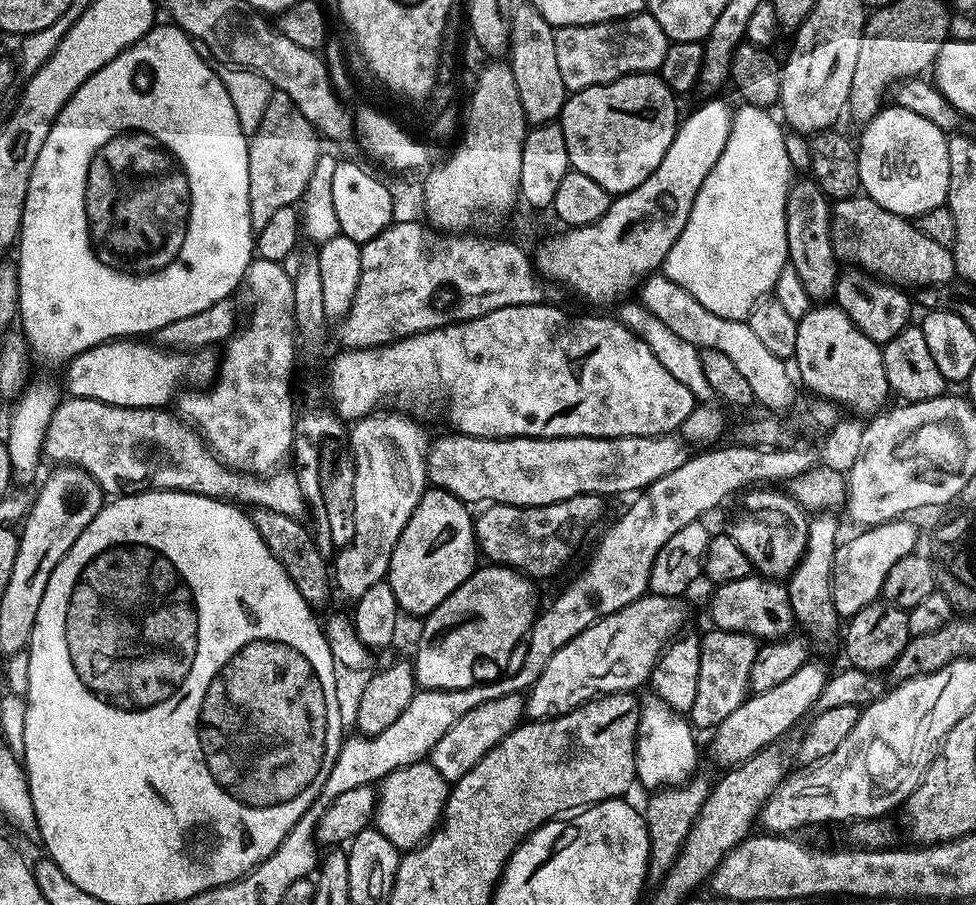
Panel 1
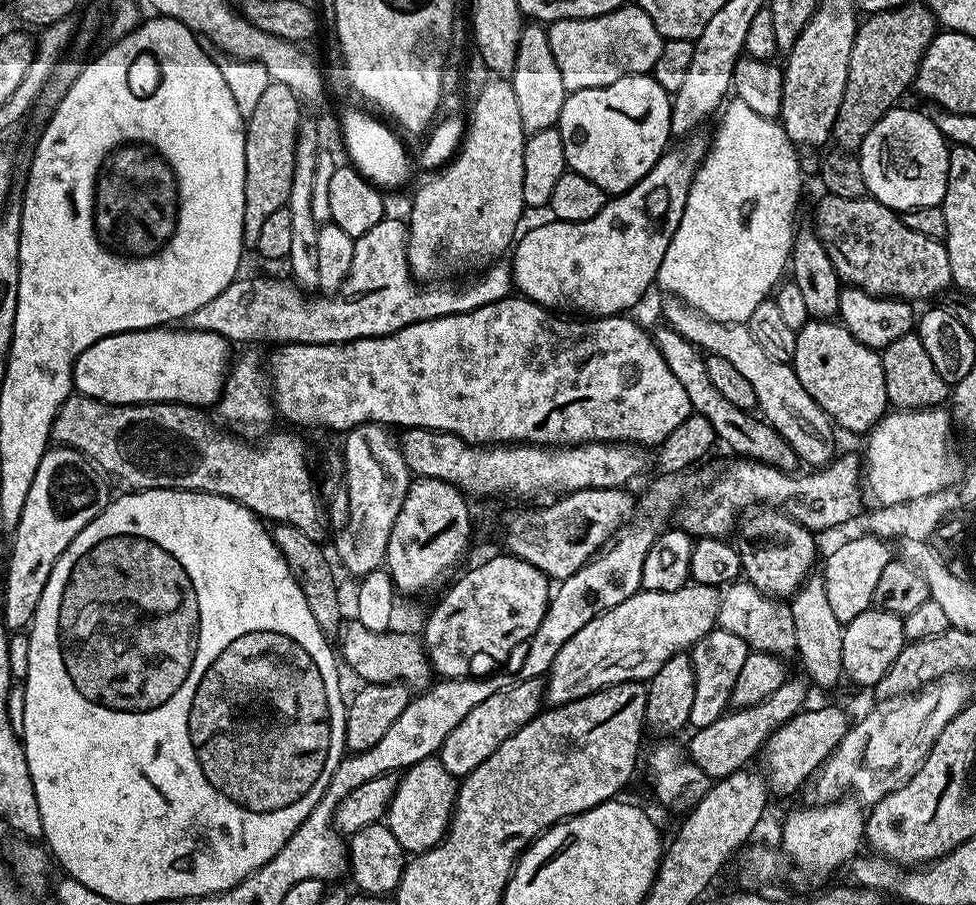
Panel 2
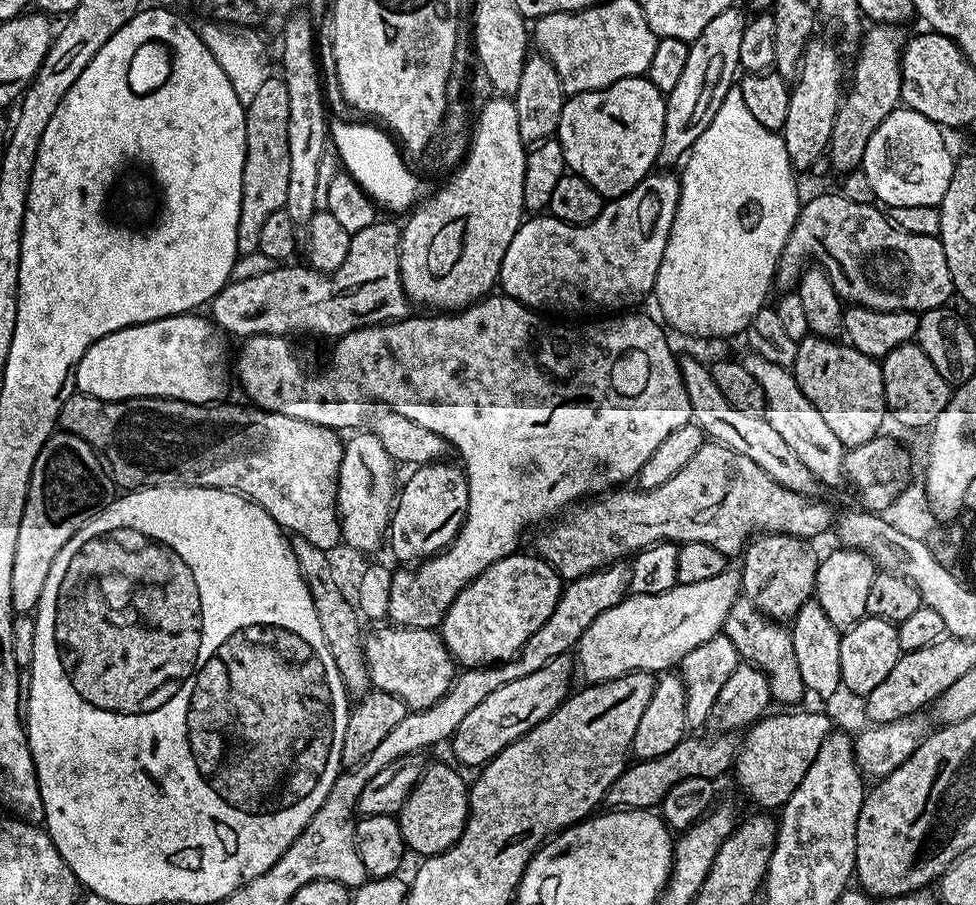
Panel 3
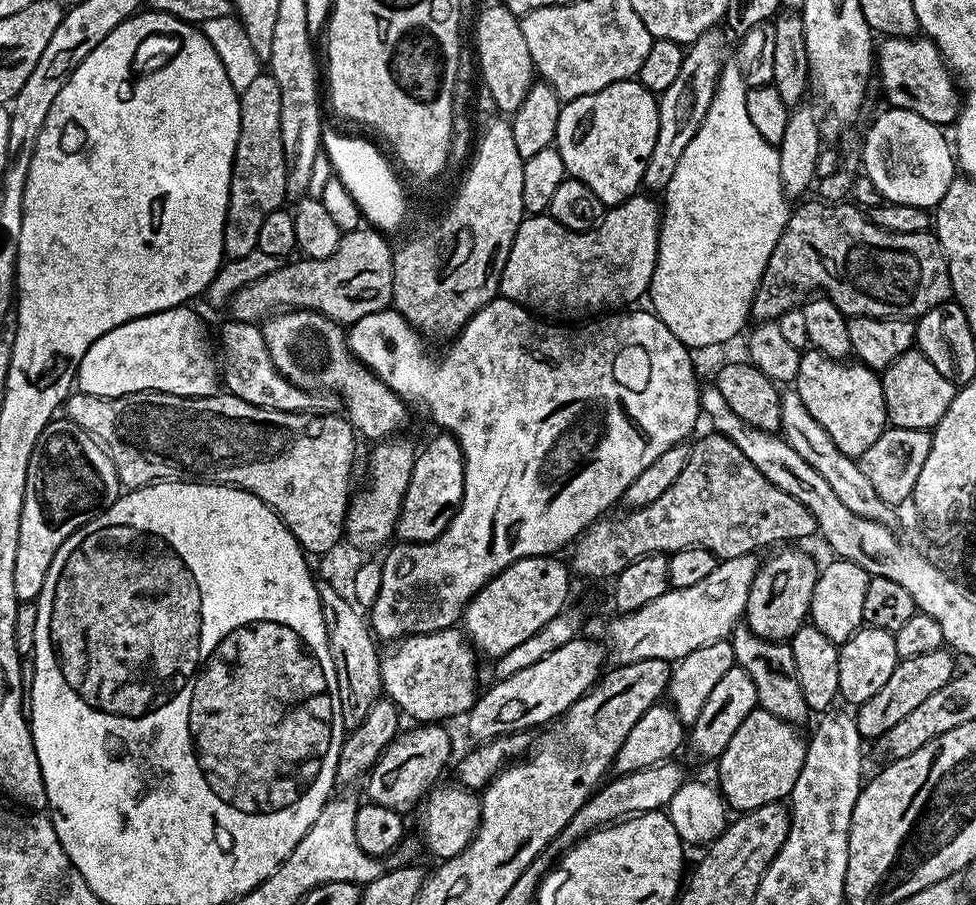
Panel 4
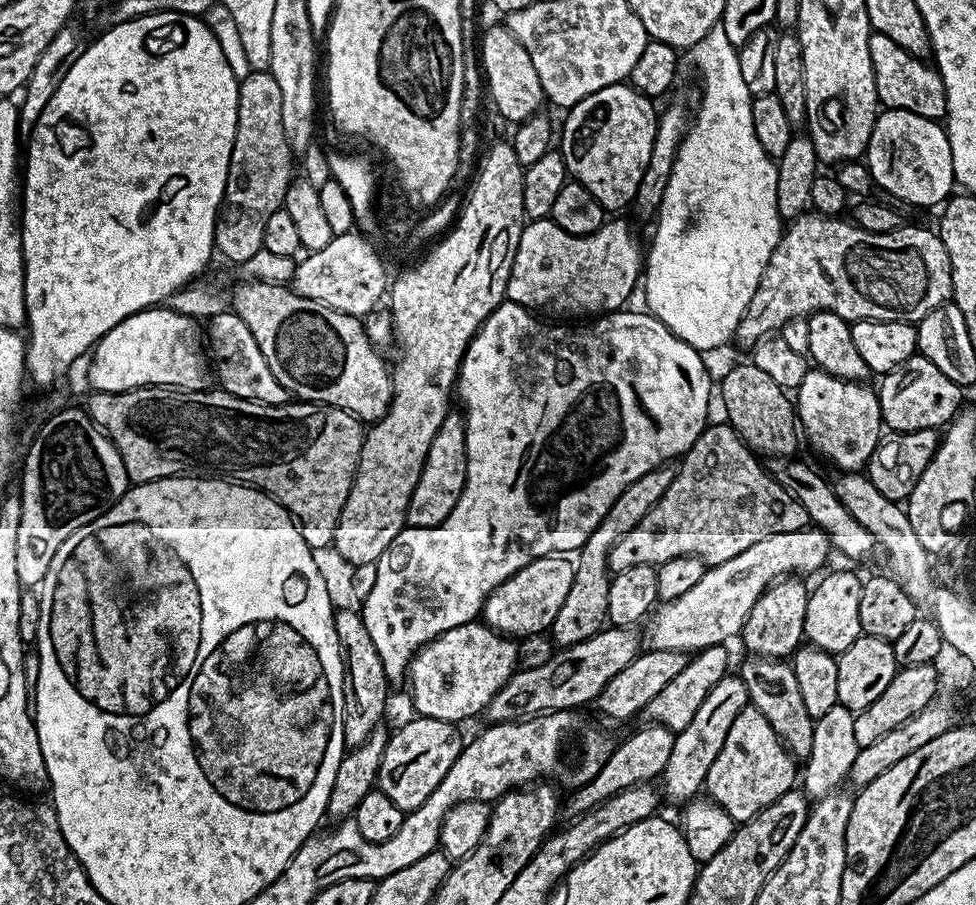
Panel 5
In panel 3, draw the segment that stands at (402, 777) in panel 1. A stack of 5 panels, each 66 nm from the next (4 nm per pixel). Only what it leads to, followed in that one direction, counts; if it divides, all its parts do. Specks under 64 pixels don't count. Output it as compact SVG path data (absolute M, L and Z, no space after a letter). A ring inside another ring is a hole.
M429 763L396 815L405 847L422 858L437 856L449 849L461 837L468 821L469 783L449 764Z

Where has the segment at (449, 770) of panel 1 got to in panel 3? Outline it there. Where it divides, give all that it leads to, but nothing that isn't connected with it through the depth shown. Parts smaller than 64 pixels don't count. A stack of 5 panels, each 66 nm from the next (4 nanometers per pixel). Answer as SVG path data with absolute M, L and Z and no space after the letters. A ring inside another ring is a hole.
M565 654L546 662L542 670L534 670L526 674L526 678L514 678L514 682L506 682L506 686L498 686L494 694L486 694L486 698L482 698L482 702L462 718L458 730L450 738L452 752L456 755L455 763L476 770L493 760L507 744L524 736L538 726L538 722L558 710L561 702L570 695L572 676L574 680L574 660Z

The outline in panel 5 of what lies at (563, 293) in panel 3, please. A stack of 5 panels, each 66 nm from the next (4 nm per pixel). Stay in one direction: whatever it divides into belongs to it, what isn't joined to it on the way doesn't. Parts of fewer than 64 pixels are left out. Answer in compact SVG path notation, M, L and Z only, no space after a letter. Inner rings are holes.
M551 218L547 220L533 220L525 223L522 234L520 235L520 241L518 242L518 250L514 254L514 262L512 263L512 269L510 270L510 278L508 279L508 295L507 299L511 303L522 306L528 309L533 314L543 314L548 318L555 318L560 322L580 322L585 318L595 318L603 316L610 312L621 311L625 307L624 304L632 296L632 291L637 291L638 285L642 280L642 269L646 263L645 253L642 251L642 244L636 241L636 236L632 233L632 228L624 220L616 220L620 218L609 219L602 225L598 231L594 234L586 234L585 236L575 236L574 234L566 234L566 230L562 230L562 226L558 226Z

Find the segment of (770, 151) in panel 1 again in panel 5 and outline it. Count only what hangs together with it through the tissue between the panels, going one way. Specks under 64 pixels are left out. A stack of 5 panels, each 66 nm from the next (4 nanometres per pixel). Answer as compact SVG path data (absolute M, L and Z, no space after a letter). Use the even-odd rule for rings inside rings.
M718 23L713 26L706 34L706 38L702 38L702 42L698 42L693 48L690 49L690 56L692 56L692 64L700 71L700 109L695 109L692 123L688 126L688 132L684 136L683 142L680 144L680 149L676 155L674 162L674 170L670 170L670 182L666 182L666 194L660 203L660 210L655 217L654 225L656 224L656 233L652 236L652 245L647 245L646 248L646 263L642 269L642 292L644 288L644 300L646 303L647 311L656 316L660 321L668 327L668 329L675 334L682 342L686 342L692 348L696 349L701 354L709 354L715 348L723 346L727 340L731 341L735 337L738 330L738 322L742 322L742 314L746 314L746 306L750 306L750 298L754 298L754 290L758 290L758 282L762 278L762 270L766 270L766 262L770 262L770 254L774 254L774 246L778 246L780 237L782 235L782 221L778 214L778 174L776 173L776 160L766 154L766 150L762 150L762 142L758 142L758 134L754 134L754 118L752 117L752 95L750 90L746 90L746 81L742 78L742 69L738 66L738 58L740 53L730 42L730 38L726 38L726 30L722 30L722 26Z

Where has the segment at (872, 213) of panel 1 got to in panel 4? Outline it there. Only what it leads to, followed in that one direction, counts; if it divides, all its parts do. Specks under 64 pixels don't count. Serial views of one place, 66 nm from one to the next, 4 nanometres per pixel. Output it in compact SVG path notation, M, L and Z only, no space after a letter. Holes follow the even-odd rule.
M808 198L791 209L782 238L766 262L758 290L752 299L751 319L756 322L775 322L792 308L801 307L813 294L826 294L838 310L853 316L898 316L919 318L934 306L952 296L948 263L940 249L940 241L931 231L918 234L898 234L880 228L864 208L852 202L825 204L819 198Z

